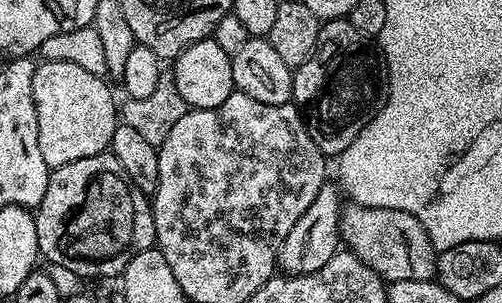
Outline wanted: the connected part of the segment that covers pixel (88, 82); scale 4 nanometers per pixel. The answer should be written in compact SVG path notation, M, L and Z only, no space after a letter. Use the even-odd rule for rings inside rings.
M40 61L36 65L33 76L33 100L37 108L37 140L41 144L41 156L45 156L47 167L73 164L73 160L97 156L110 147L117 125L117 102L115 106L115 98L103 81L100 75L85 72L85 68L77 68L77 64Z

